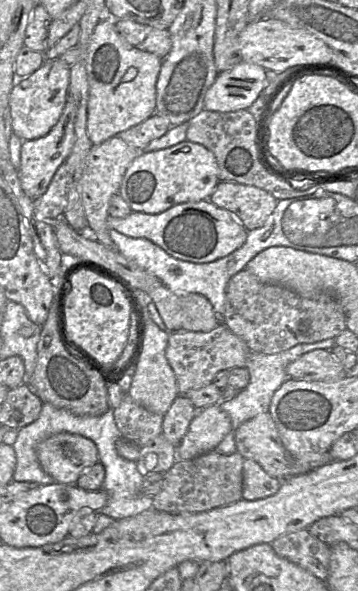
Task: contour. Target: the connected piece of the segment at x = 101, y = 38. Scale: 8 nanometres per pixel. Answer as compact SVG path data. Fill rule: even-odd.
M101 20L86 46L76 45L59 58L69 66L78 62L85 63L89 84L87 133L93 145L99 145L107 139L142 123L156 112L156 84L163 59L128 44L116 31L113 21Z

